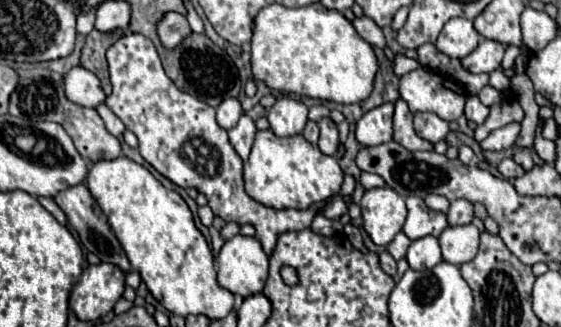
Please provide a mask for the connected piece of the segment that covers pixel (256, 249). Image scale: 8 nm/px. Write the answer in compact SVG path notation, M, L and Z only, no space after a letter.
M235 235L225 241L217 257L217 283L241 297L263 291L269 257L257 237Z

